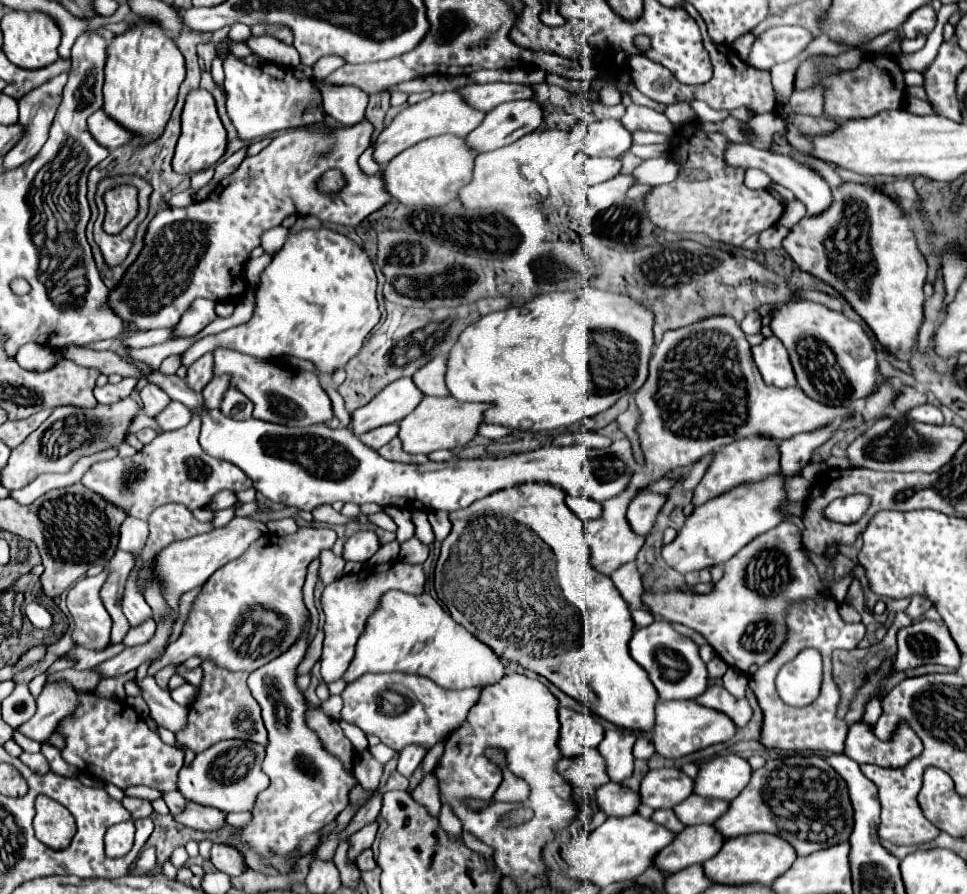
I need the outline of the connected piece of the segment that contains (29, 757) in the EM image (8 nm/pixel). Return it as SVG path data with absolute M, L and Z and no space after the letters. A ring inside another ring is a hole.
M22 752L22 754L20 754L20 760L22 760L30 770L34 770L36 774L44 774L44 772L50 770L50 766L48 766L48 762L46 762L46 758L44 758L42 754Z

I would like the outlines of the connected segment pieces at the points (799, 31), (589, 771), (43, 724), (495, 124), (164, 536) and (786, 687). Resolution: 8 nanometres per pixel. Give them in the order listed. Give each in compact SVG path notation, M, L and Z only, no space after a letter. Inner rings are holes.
M776 26L762 32L752 46L748 64L768 70L778 62L792 60L812 42L812 34L802 26Z
M598 750L584 752L584 756L578 758L560 758L556 770L568 784L580 788L598 788L608 782L604 772L604 758L598 754Z
M70 682L48 684L36 700L36 714L16 730L36 742L46 742L56 730L56 724L76 708L78 698Z
M516 100L496 106L464 140L470 150L482 154L508 146L542 126L542 108L534 100Z
M166 504L166 506L156 508L152 516L148 518L148 526L150 526L150 536L142 552L144 568L140 572L140 582L146 578L152 578L152 574L148 572L148 560L160 548L168 546L172 540L182 540L182 538L212 530L212 524L198 522L192 516L192 512L188 512L188 508L184 508L182 504Z
M804 648L793 661L786 663L779 671L776 677L776 689L786 704L792 706L806 706L812 700L816 700L818 692L820 692L820 682L822 682L822 658L820 652L816 652L814 648Z

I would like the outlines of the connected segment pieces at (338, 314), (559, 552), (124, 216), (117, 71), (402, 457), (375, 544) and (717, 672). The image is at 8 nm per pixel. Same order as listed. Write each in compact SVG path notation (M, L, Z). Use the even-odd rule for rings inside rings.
M322 226L318 230L290 234L286 244L274 254L272 264L262 274L262 282L258 286L256 312L248 324L234 326L216 336L206 336L192 344L186 352L182 352L180 358L182 366L188 366L194 360L198 360L204 352L210 352L216 346L224 346L266 360L290 354L314 362L320 372L332 374L336 368L342 368L352 356L356 356L356 352L362 348L364 338L378 324L378 320L380 310L376 302L376 274L370 258L362 248L358 248L356 242Z
M530 482L530 484L518 484L514 488L498 490L490 496L482 498L480 502L472 504L466 510L452 512L450 514L452 532L442 542L442 550L440 550L440 556L436 562L436 570L434 570L436 594L444 602L444 606L450 610L450 616L458 624L462 624L468 632L472 632L478 640L482 640L486 646L490 646L500 658L504 656L510 662L518 662L520 666L538 672L540 676L544 676L552 684L556 684L562 692L566 692L568 696L582 702L590 712L598 714L600 718L604 718L620 728L626 728L626 730L650 734L650 732L654 732L654 718L656 718L654 706L658 702L658 692L656 692L654 684L648 680L646 672L632 660L632 656L628 652L628 640L632 638L632 632L634 632L634 622L630 618L628 604L622 600L614 582L608 576L604 576L592 568L592 560L590 560L592 554L590 554L590 548L584 544L584 522L572 514L572 510L564 504L564 498L566 498L566 494L562 492L562 488L558 488L554 484ZM554 646L578 646L578 648L570 648L564 654L554 656Z
M116 186L106 192L106 220L104 230L108 234L120 232L136 216L136 188L134 186Z
M138 20L134 28L116 36L108 44L108 60L104 68L104 112L122 128L138 136L140 144L146 146L164 134L184 72L184 58L174 40L166 36L160 26Z
M394 438L392 442L388 442L378 452L380 452L382 458L386 458L390 462L402 462L402 464L424 464L424 462L428 462L428 458L422 456L422 454L408 454L408 452L404 452L398 438Z
M360 530L354 536L348 538L344 546L344 560L354 560L354 562L366 562L376 550L380 548L378 536L374 530Z
M715 656L706 664L706 668L709 678L715 679L721 678L725 674L728 669L728 665L718 656Z

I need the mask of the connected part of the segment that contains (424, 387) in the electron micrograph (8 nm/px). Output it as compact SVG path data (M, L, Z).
M444 356L432 358L426 366L414 372L412 380L424 396L448 396L448 388L444 388Z

